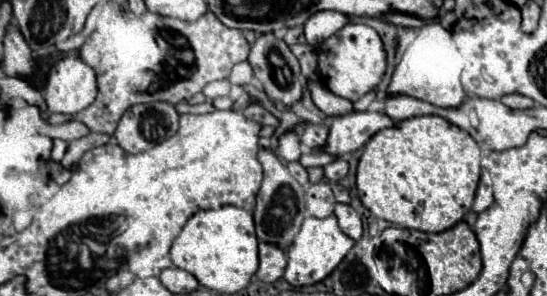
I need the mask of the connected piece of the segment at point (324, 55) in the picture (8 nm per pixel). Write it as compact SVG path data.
M346 24L318 50L318 70L324 86L346 100L358 100L374 90L386 72L386 50L378 32L366 24Z

